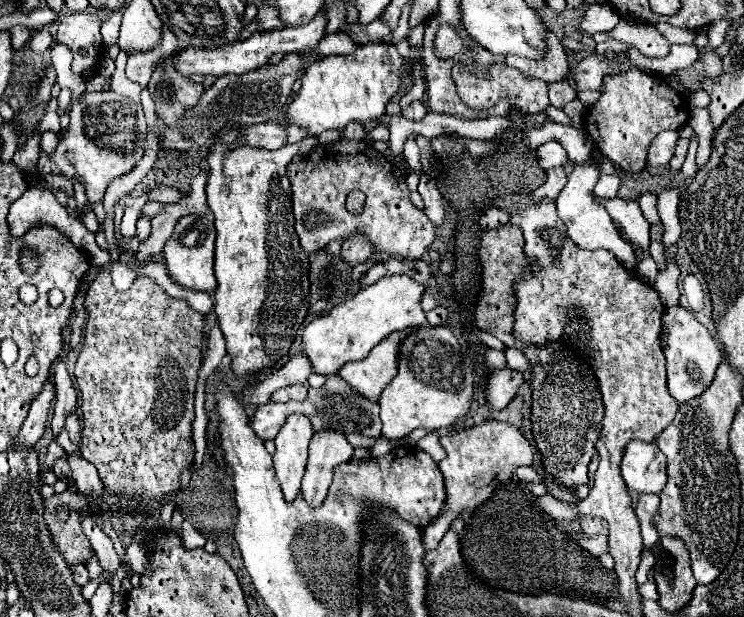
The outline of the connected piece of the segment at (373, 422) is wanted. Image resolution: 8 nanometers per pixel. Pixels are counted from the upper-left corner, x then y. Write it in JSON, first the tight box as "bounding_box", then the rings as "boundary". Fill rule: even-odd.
{"bounding_box":[308,375,380,437],"boundary":[[[330,375],[326,377],[324,387],[320,387],[320,391],[316,389],[308,389],[308,399],[314,399],[314,431],[324,431],[324,429],[332,429],[332,431],[340,431],[344,435],[348,433],[360,433],[366,437],[378,437],[380,435],[380,407],[376,401],[370,401],[366,397],[362,397],[360,393],[356,393],[344,379],[340,379],[340,375]]]}

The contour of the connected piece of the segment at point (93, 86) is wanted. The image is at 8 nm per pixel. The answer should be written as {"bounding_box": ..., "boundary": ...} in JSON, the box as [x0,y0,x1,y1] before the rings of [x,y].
{"bounding_box":[86,74,110,92],"boundary":[[[96,74],[86,82],[86,92],[106,91],[110,86],[110,78]]]}

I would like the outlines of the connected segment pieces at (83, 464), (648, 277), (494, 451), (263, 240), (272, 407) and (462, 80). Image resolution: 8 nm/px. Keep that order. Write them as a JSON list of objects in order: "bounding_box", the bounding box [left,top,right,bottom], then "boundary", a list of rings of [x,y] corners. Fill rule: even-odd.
[{"bounding_box":[68,455,102,505],"boundary":[[[68,455],[68,465],[72,469],[72,479],[76,483],[76,487],[80,489],[80,493],[94,505],[94,501],[90,499],[90,495],[94,495],[96,499],[102,495],[102,481],[98,477],[98,471],[92,467],[92,463],[88,463],[86,459],[82,459],[80,455]]]},{"bounding_box":[638,253,658,285],"boundary":[[[644,253],[644,255],[642,255],[642,261],[640,261],[640,265],[638,265],[638,275],[642,277],[644,283],[652,285],[656,273],[658,273],[658,265],[656,265],[656,261],[652,259],[650,253]]]},{"bounding_box":[424,421,534,551],"boundary":[[[484,421],[478,427],[448,433],[440,437],[440,445],[446,451],[446,459],[438,467],[446,481],[448,499],[438,519],[434,519],[434,523],[428,523],[428,527],[424,527],[426,551],[432,551],[434,547],[438,547],[442,535],[450,529],[450,523],[456,517],[460,517],[462,511],[478,507],[482,501],[488,499],[494,487],[510,479],[510,475],[518,467],[534,463],[534,449],[528,443],[528,439],[516,427],[500,421]]]},{"bounding_box":[206,127,318,377],"boundary":[[[228,127],[220,137],[218,141],[212,145],[212,151],[208,155],[208,167],[210,167],[210,173],[208,173],[208,187],[206,187],[206,193],[208,193],[208,205],[212,209],[212,213],[216,215],[216,265],[214,265],[214,271],[216,271],[216,279],[218,279],[218,287],[216,287],[216,305],[214,305],[214,311],[218,315],[218,323],[220,323],[220,329],[224,333],[224,339],[226,339],[226,351],[228,355],[232,357],[232,369],[236,373],[236,377],[244,377],[244,375],[252,375],[252,373],[258,373],[258,371],[264,371],[268,367],[272,367],[274,363],[278,363],[282,357],[288,355],[290,351],[290,345],[294,343],[296,339],[296,331],[298,327],[302,325],[306,313],[308,313],[308,307],[310,307],[310,281],[308,281],[308,259],[304,255],[304,251],[300,249],[300,241],[298,241],[298,235],[294,233],[294,215],[292,215],[292,191],[290,191],[290,179],[286,175],[286,165],[292,161],[292,157],[298,153],[298,149],[306,155],[318,141],[312,137],[306,137],[304,141],[296,143],[296,145],[286,145],[274,153],[266,151],[266,149],[252,149],[252,147],[238,147],[236,151],[230,151],[228,149],[228,143],[234,141],[238,137],[238,127]]]},{"bounding_box":[250,401,306,441],"boundary":[[[268,401],[266,405],[260,405],[256,409],[254,417],[250,419],[250,427],[262,441],[274,439],[274,435],[278,435],[278,431],[282,429],[282,423],[288,419],[288,415],[302,413],[304,409],[306,409],[304,401],[286,401],[286,403]]]},{"bounding_box":[452,63,550,115],"boundary":[[[456,63],[452,67],[452,79],[456,83],[456,91],[460,93],[462,103],[466,103],[470,109],[484,111],[484,109],[490,109],[492,105],[496,105],[500,99],[506,99],[510,103],[510,107],[514,107],[516,111],[520,111],[524,115],[530,115],[530,113],[546,111],[546,107],[550,105],[548,103],[548,85],[546,83],[534,81],[530,77],[524,77],[520,71],[508,67],[506,63],[492,65],[488,69],[488,73],[490,73],[490,79],[480,79],[480,77],[468,73],[464,69],[464,65],[460,65],[460,63]]]}]

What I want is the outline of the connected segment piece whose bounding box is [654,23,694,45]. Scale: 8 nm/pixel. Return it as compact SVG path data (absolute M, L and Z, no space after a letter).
M656 23L656 29L660 29L660 33L670 41L670 43L686 43L686 45L694 45L694 33L692 31L682 31L676 29L668 23Z

